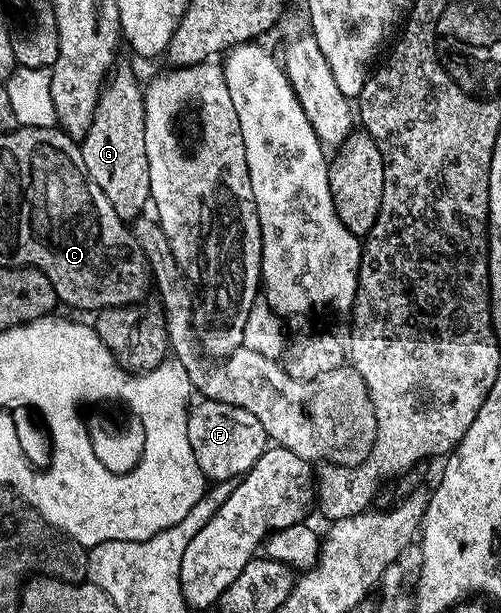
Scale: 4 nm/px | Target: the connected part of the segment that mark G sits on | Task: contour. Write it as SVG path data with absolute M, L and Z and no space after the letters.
M123 62L113 67L106 85L100 93L100 101L96 103L94 118L90 122L88 132L79 141L82 150L82 162L86 162L86 170L90 178L110 198L110 206L120 219L132 222L141 215L145 207L149 207L152 195L150 194L150 158L146 158L146 118L144 117L144 88L136 81L132 68Z

